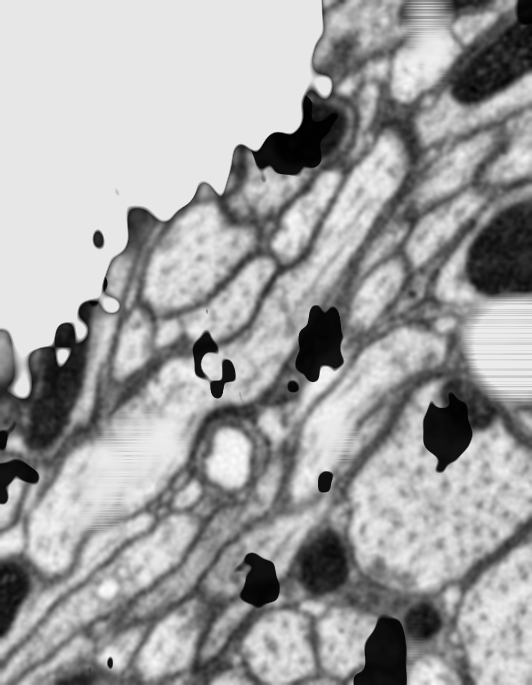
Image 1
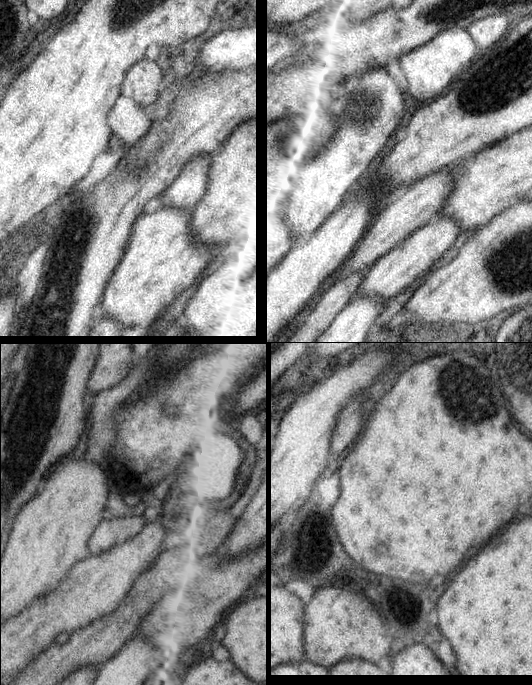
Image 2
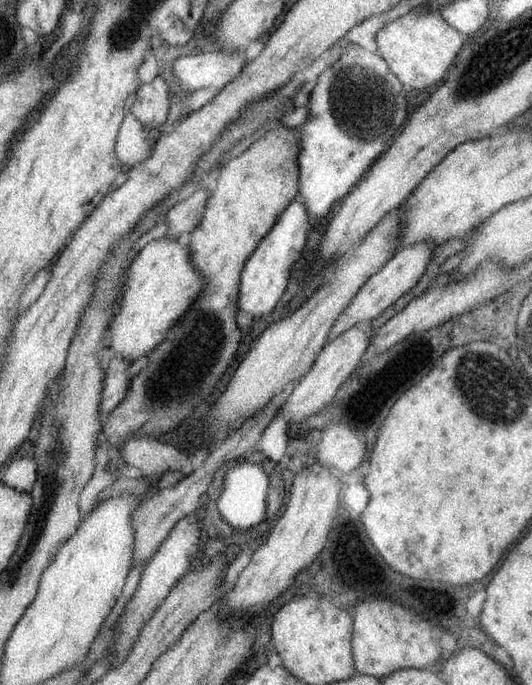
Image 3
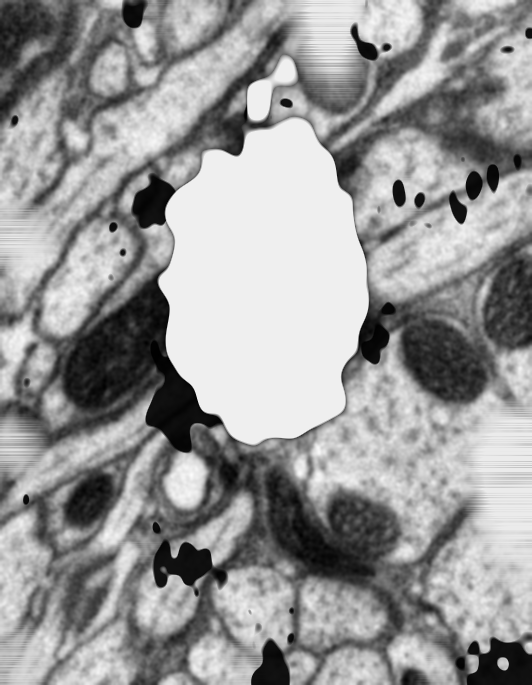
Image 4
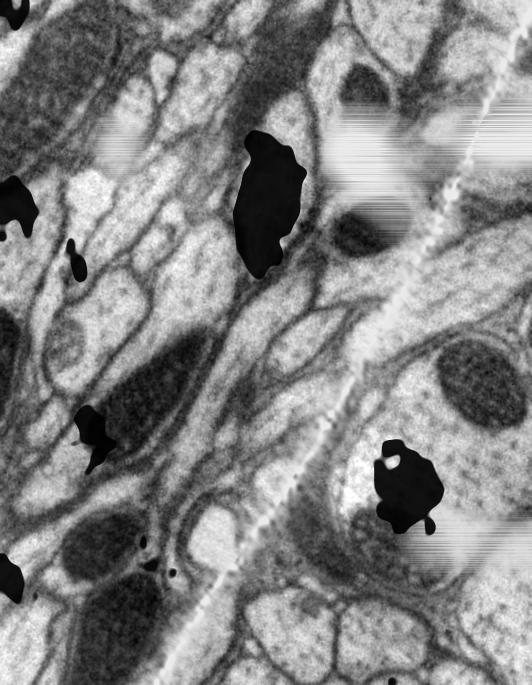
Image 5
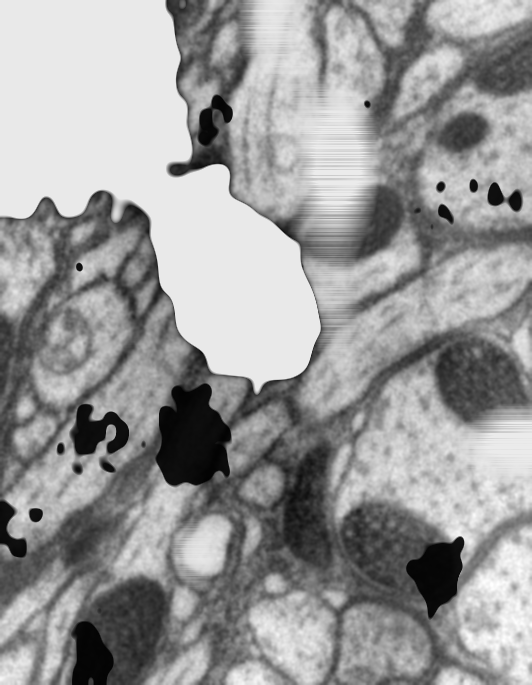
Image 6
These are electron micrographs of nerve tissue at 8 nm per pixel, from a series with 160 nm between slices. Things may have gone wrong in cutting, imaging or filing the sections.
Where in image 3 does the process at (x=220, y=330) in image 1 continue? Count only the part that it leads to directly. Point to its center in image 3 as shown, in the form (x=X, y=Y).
(x=266, y=273)

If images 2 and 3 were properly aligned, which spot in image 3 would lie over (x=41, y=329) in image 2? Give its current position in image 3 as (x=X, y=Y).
(x=72, y=351)

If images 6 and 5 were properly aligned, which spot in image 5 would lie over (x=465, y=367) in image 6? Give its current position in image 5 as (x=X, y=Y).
(x=468, y=362)

